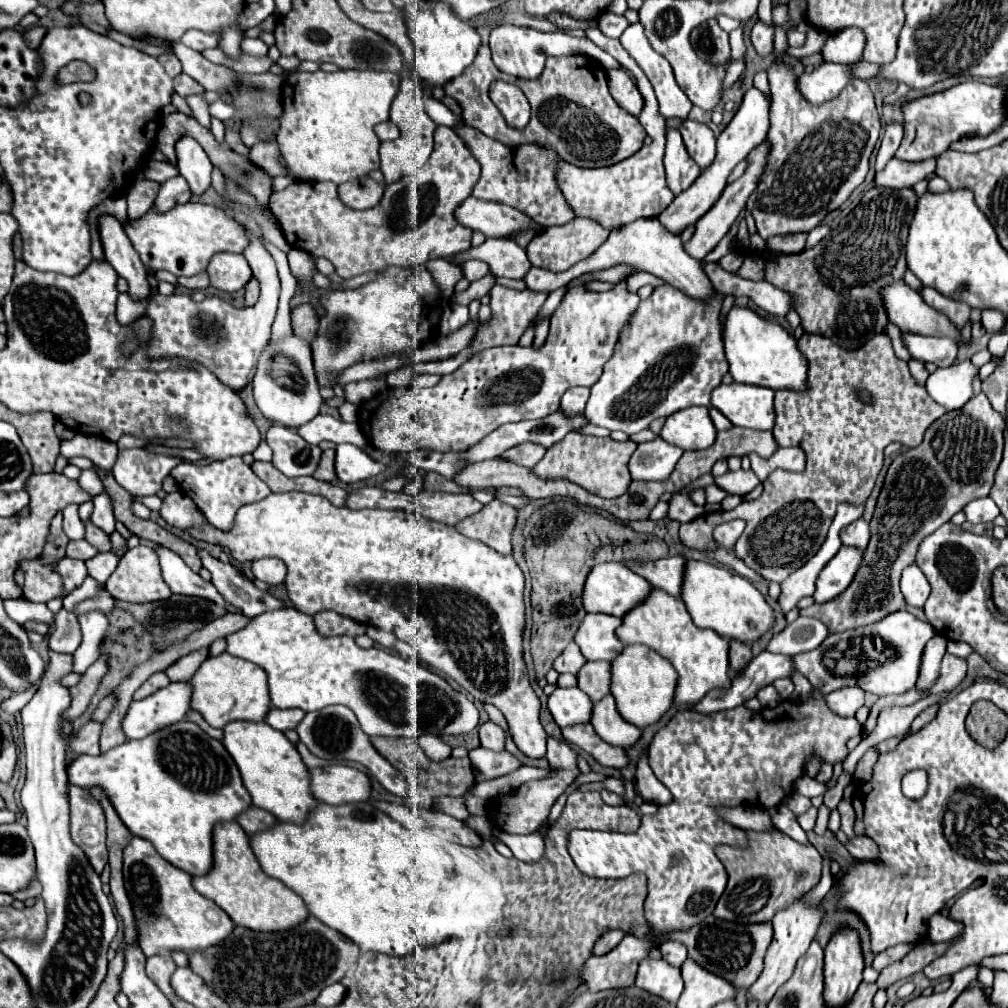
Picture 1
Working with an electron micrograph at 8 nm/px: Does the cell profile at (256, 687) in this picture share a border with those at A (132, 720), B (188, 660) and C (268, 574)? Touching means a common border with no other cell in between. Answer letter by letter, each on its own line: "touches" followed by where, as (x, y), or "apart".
A: touches (192, 692)
B: touches (198, 668)
C: apart

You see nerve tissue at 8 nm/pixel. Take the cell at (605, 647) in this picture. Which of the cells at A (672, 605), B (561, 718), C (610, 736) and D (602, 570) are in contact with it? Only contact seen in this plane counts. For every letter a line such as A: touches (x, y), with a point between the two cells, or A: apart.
A: touches (617, 635)
B: apart
C: apart
D: touches (605, 614)

